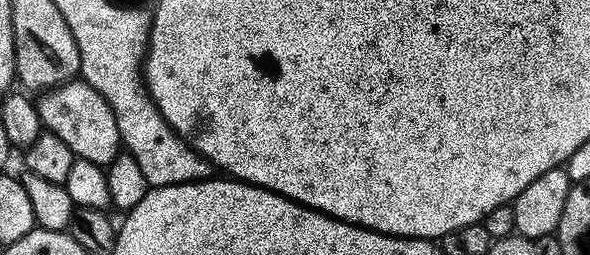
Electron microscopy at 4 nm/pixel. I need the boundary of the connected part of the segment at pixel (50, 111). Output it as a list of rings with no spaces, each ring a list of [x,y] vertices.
[[[82,79],[67,81],[56,89],[46,90],[40,97],[43,98],[38,98],[37,106],[42,128],[48,133],[58,135],[78,160],[106,167],[121,152],[117,119],[109,103],[105,103],[103,96],[93,91],[89,83]]]

